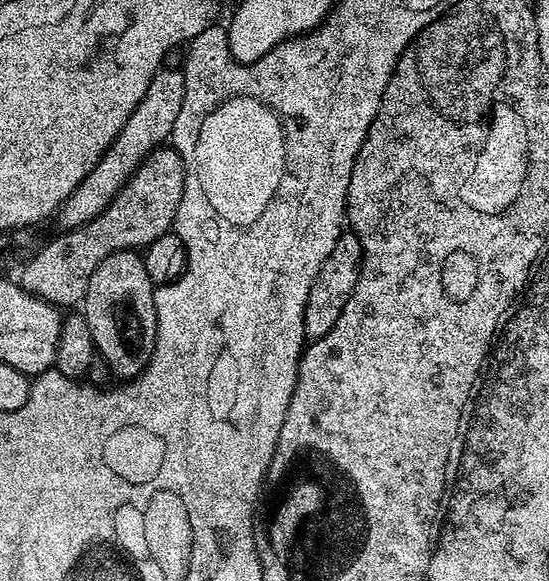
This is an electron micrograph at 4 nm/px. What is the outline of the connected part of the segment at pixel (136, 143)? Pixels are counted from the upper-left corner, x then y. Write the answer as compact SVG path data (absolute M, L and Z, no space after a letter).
M159 69L140 105L128 118L112 146L102 155L100 163L85 176L58 212L65 229L79 228L94 220L111 204L112 198L126 185L128 178L142 165L150 152L161 147L173 135L176 117L184 102L184 78L181 69Z

